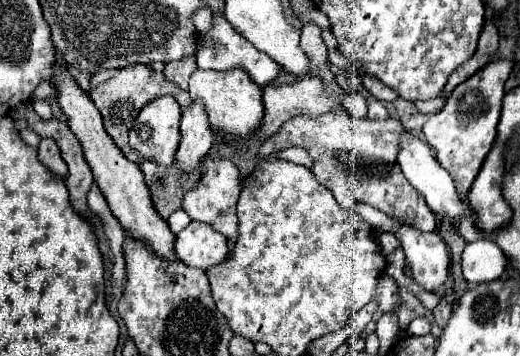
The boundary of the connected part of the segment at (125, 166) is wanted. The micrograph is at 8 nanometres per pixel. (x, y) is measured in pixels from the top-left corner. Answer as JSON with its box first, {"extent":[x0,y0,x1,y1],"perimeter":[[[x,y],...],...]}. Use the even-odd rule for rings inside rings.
{"extent":[50,65,176,259],"perimeter":[[[56,65],[54,77],[50,81],[56,85],[56,89],[58,89],[56,99],[68,117],[68,125],[70,125],[72,133],[78,137],[78,141],[84,149],[84,157],[94,173],[94,183],[104,193],[112,213],[118,217],[124,231],[128,231],[136,239],[146,241],[148,247],[152,247],[156,255],[160,255],[164,259],[176,259],[176,255],[174,255],[174,237],[176,235],[168,231],[168,223],[154,211],[154,205],[150,203],[150,195],[146,191],[146,183],[142,183],[142,173],[138,171],[138,165],[128,161],[124,157],[124,153],[114,145],[110,135],[104,131],[100,111],[96,109],[92,99],[76,85],[76,81],[70,77],[66,67]]]}

